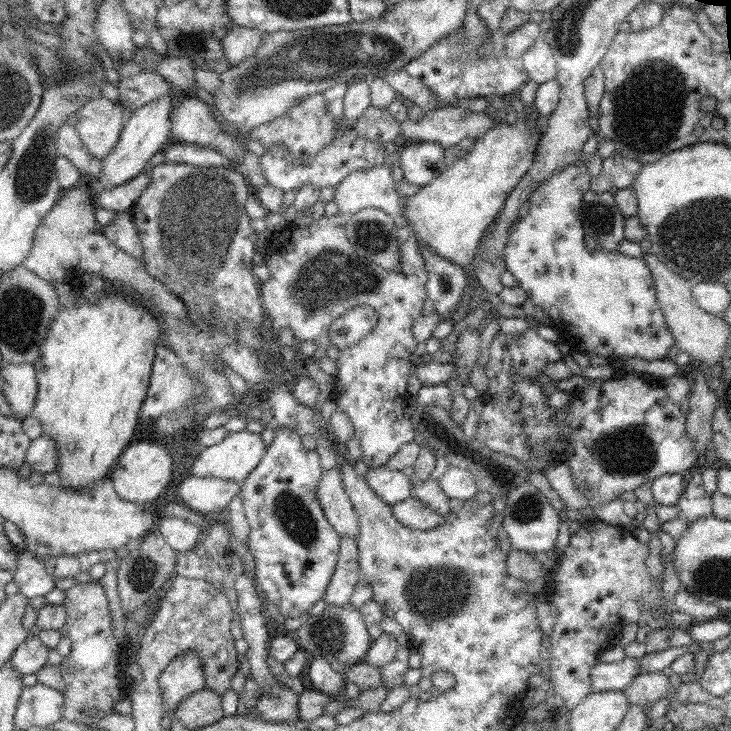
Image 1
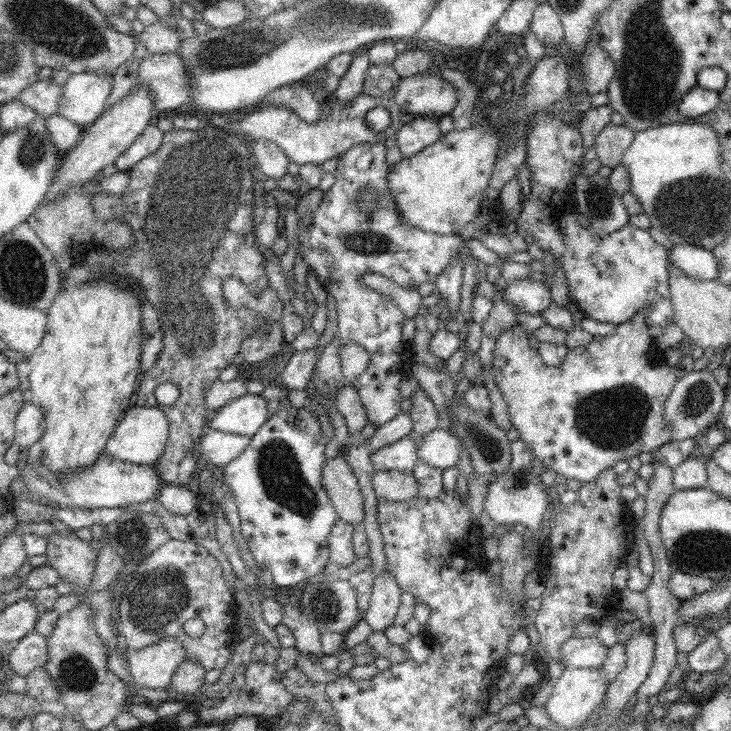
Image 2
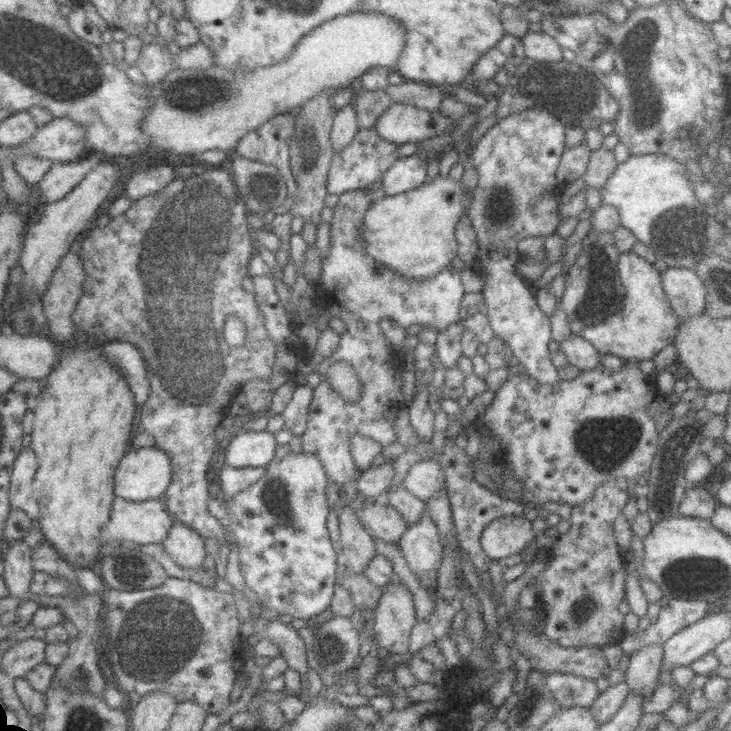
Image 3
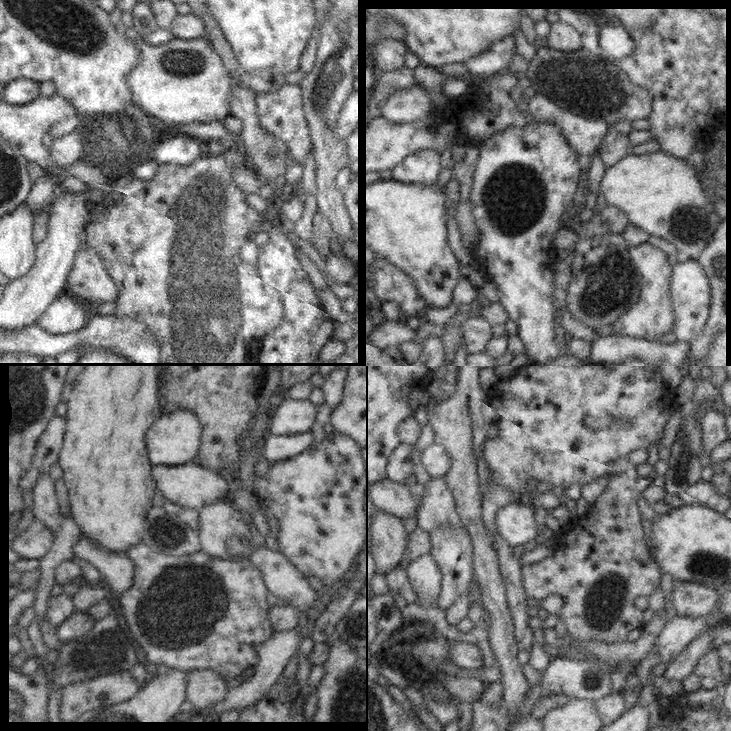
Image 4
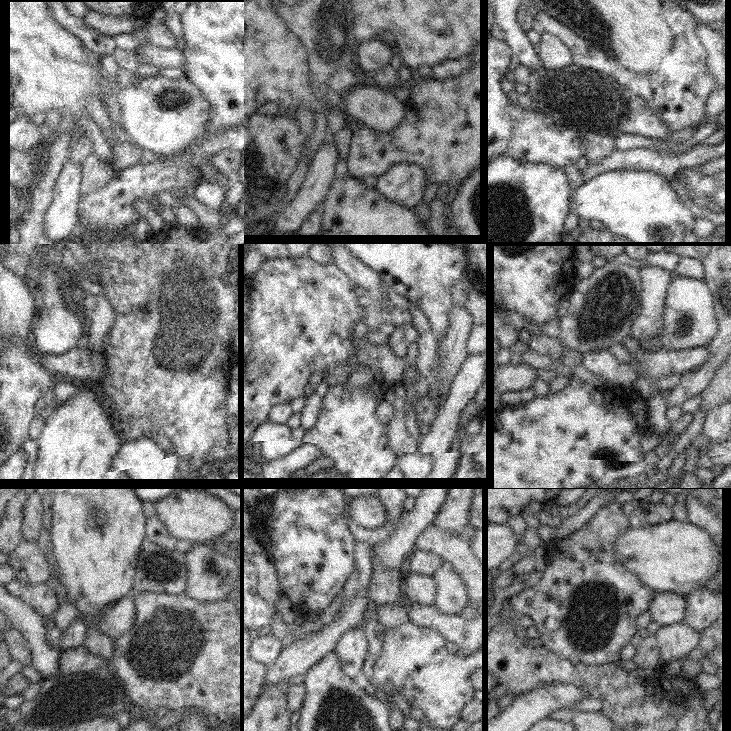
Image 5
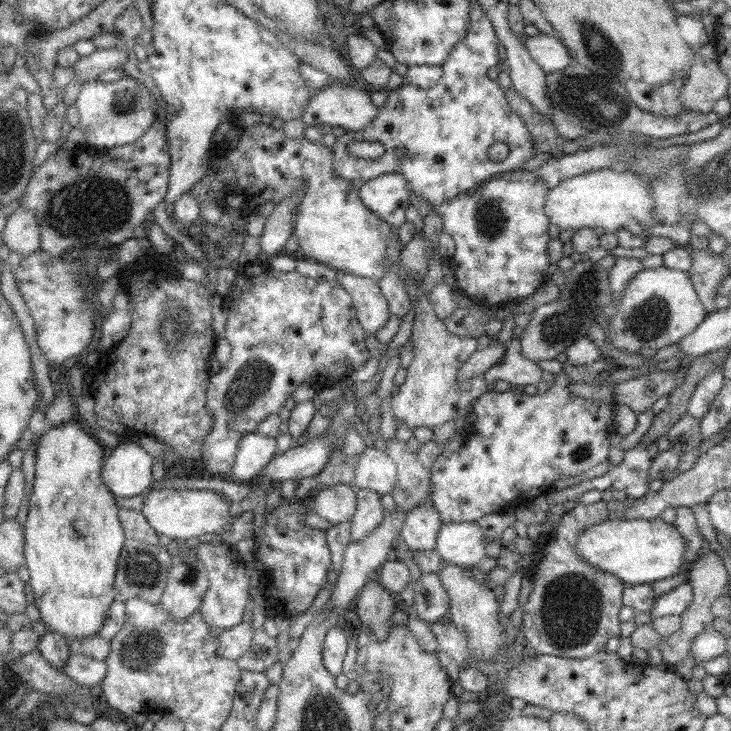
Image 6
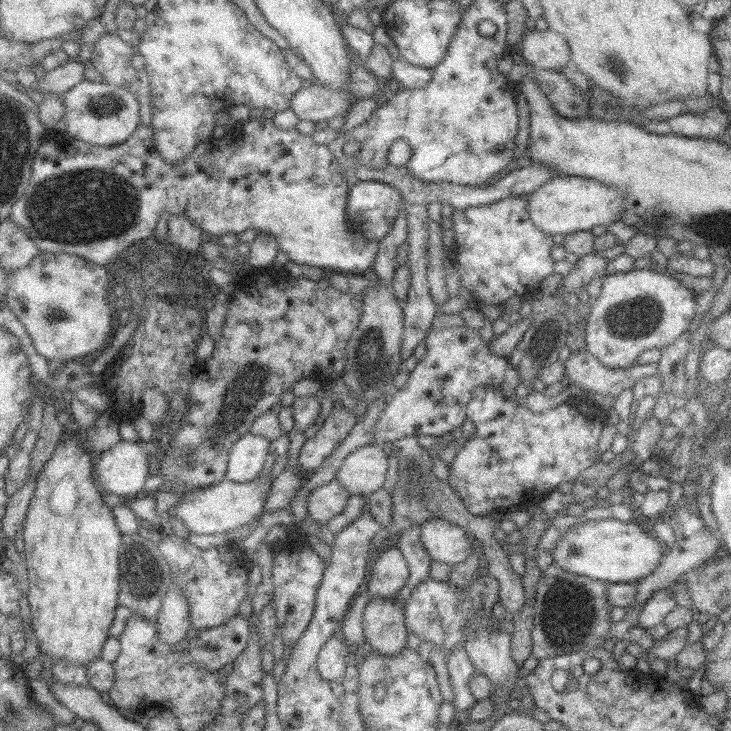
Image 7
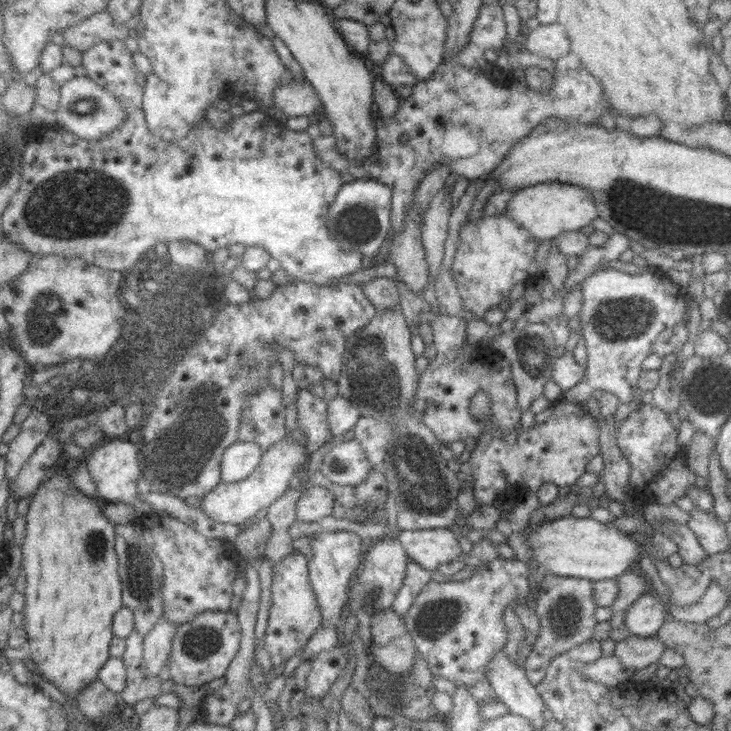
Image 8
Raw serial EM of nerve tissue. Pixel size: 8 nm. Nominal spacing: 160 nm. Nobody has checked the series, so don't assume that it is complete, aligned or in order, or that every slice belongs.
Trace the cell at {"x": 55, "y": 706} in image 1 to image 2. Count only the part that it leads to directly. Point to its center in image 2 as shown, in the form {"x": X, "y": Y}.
{"x": 32, "y": 652}

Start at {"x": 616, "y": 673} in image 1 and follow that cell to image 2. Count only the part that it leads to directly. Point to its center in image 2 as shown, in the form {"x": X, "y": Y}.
{"x": 579, "y": 652}

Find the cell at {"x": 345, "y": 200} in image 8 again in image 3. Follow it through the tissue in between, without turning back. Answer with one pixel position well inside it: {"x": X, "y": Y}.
{"x": 406, "y": 174}

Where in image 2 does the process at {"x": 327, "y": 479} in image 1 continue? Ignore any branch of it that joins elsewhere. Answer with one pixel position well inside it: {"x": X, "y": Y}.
{"x": 338, "y": 478}

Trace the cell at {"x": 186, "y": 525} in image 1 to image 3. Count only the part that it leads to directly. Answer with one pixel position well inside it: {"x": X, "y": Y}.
{"x": 186, "y": 546}

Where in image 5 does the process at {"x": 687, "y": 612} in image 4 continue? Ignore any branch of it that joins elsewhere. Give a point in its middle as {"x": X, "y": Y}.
{"x": 666, "y": 609}

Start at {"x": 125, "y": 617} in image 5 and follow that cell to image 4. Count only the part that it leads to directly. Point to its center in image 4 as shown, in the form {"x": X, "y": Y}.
{"x": 119, "y": 571}

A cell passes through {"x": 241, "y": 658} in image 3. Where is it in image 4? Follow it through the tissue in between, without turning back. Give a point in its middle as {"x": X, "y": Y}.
{"x": 197, "y": 612}

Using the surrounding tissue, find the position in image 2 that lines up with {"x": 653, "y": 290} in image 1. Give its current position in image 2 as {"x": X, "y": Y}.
{"x": 654, "y": 261}

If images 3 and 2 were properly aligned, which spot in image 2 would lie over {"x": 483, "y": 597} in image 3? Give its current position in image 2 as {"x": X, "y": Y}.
{"x": 478, "y": 565}

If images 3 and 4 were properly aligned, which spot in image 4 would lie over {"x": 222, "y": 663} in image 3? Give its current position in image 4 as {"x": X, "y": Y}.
{"x": 252, "y": 631}

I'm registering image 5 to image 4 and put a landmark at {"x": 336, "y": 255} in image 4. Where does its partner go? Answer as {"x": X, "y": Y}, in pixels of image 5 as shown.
{"x": 338, "y": 275}

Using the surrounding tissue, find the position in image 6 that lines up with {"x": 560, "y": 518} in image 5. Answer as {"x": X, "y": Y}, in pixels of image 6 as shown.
{"x": 543, "y": 514}

